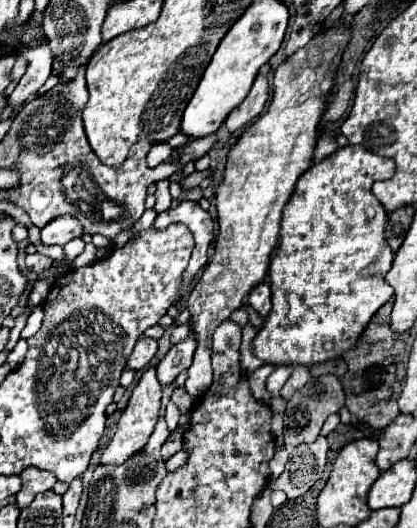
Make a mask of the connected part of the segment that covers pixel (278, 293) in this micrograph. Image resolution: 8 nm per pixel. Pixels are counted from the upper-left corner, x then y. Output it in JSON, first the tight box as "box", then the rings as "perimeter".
{"box":[253,145,395,365],"perimeter":[[[345,145],[341,149],[337,149],[333,155],[325,157],[321,163],[311,165],[297,181],[295,191],[291,195],[291,199],[287,201],[285,209],[283,209],[283,221],[281,221],[281,233],[279,233],[279,243],[275,253],[271,255],[271,265],[269,265],[269,281],[271,281],[271,311],[265,317],[263,327],[257,331],[257,337],[253,339],[253,355],[259,357],[265,363],[273,363],[273,365],[317,365],[329,359],[335,359],[339,355],[343,355],[345,351],[349,351],[359,335],[363,333],[363,329],[367,327],[367,323],[371,321],[371,317],[377,313],[377,309],[381,305],[385,305],[391,299],[391,285],[385,283],[385,273],[391,267],[393,261],[393,251],[385,239],[385,225],[387,225],[387,211],[383,209],[383,205],[375,199],[375,195],[371,193],[371,185],[373,181],[381,181],[381,179],[391,179],[395,171],[395,161],[389,157],[379,157],[371,151],[367,151],[361,145]]]}

